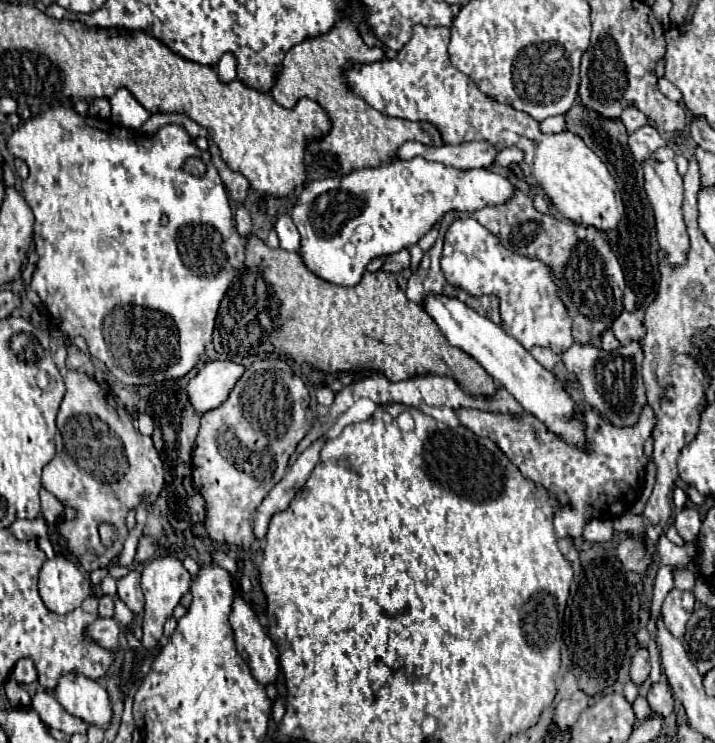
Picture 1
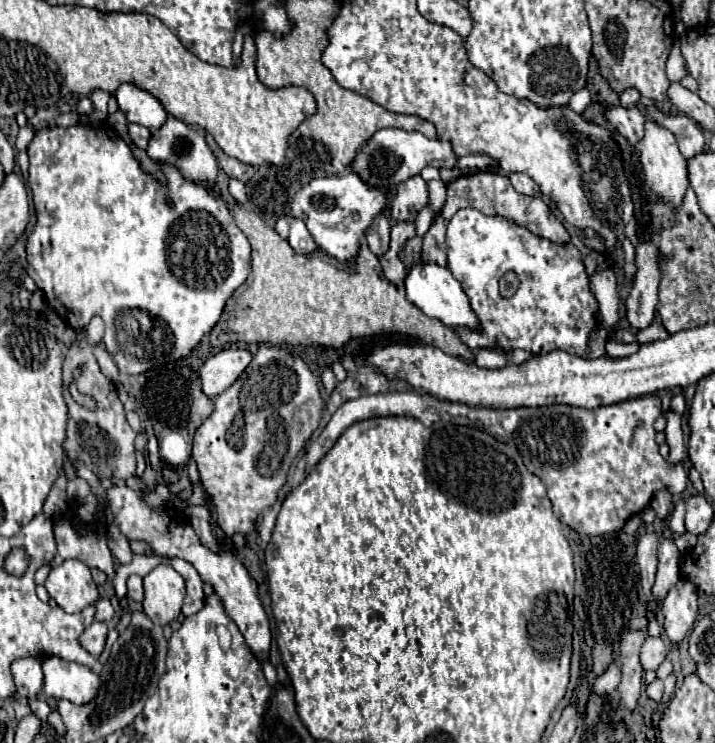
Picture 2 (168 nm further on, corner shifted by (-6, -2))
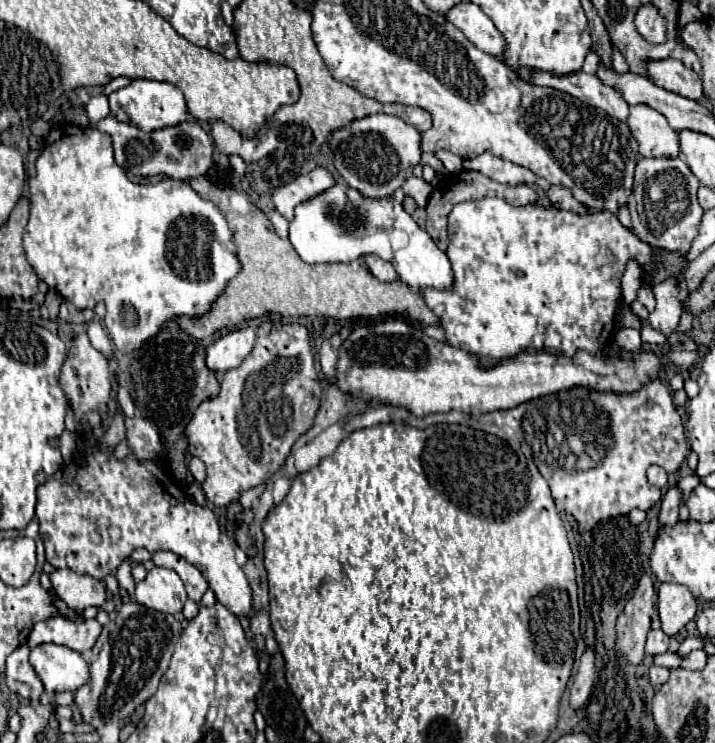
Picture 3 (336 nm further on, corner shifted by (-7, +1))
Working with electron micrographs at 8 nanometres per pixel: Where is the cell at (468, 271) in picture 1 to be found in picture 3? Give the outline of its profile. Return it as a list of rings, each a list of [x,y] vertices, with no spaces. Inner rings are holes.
[[[480,198],[480,200],[456,204],[448,216],[448,230],[450,230],[450,244],[446,250],[446,256],[452,262],[454,284],[448,290],[424,288],[424,290],[420,290],[420,294],[426,302],[426,306],[438,316],[440,328],[444,330],[444,338],[448,338],[448,342],[452,346],[474,354],[480,360],[480,368],[492,368],[492,364],[498,364],[500,360],[510,360],[512,356],[518,356],[524,350],[536,350],[536,348],[546,348],[548,354],[562,354],[568,358],[572,358],[578,350],[598,354],[610,342],[610,338],[614,334],[614,314],[616,314],[616,308],[620,302],[620,280],[622,280],[628,260],[634,258],[634,260],[638,260],[638,264],[644,270],[650,270],[650,268],[654,268],[652,256],[658,252],[658,248],[652,248],[648,242],[640,240],[636,236],[636,232],[632,232],[632,228],[622,226],[614,212],[596,212],[596,208],[588,208],[584,214],[576,214],[576,212],[558,208],[556,204],[510,206],[506,200],[500,200],[500,198]]]

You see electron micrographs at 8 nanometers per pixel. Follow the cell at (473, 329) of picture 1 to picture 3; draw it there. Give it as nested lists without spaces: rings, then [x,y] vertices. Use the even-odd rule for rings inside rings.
[[[342,180],[328,192],[314,196],[296,206],[294,220],[290,222],[290,242],[304,262],[352,262],[360,256],[374,254],[392,262],[398,276],[412,290],[438,288],[446,290],[454,282],[448,256],[434,244],[432,236],[420,228],[414,218],[392,196],[384,200],[368,200],[356,188],[348,188]]]

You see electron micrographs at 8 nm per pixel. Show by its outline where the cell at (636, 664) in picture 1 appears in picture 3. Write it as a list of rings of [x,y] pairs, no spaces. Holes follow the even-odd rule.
[[[650,630],[648,640],[646,640],[646,652],[652,656],[664,654],[668,650],[668,642],[670,642],[670,638],[662,630]]]

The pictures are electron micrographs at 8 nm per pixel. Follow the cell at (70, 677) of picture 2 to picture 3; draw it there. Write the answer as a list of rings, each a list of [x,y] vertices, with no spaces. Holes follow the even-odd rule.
[[[40,644],[30,650],[28,660],[50,694],[78,690],[88,682],[88,664],[66,646]]]

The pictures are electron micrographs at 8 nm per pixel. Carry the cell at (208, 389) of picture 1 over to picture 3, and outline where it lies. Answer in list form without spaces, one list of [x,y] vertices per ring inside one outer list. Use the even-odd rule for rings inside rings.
[[[250,326],[220,336],[206,350],[208,368],[220,376],[230,368],[240,366],[242,360],[250,354],[254,340],[256,340],[256,334],[254,334],[254,328],[250,328]]]

